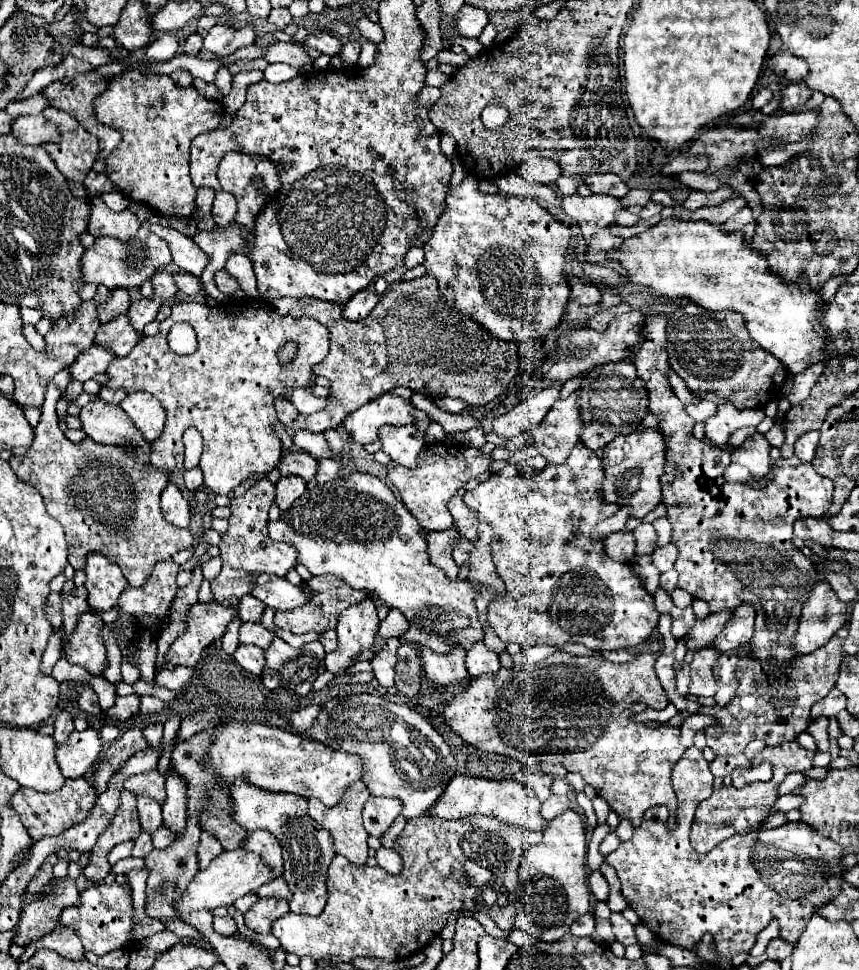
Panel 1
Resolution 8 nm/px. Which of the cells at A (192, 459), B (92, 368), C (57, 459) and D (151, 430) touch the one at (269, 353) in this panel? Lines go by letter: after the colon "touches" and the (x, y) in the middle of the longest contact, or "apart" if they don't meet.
A: touches (183, 444)
B: touches (110, 364)
C: touches (160, 468)
D: touches (160, 404)

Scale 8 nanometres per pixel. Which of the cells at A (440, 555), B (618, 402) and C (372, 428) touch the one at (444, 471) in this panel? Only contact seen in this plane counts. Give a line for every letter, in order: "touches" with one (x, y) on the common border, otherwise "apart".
A: touches (440, 530)
B: apart
C: apart

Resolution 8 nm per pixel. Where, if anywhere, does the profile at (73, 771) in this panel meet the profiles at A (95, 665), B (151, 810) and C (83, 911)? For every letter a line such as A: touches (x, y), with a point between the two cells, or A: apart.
A: apart
B: apart
C: apart

